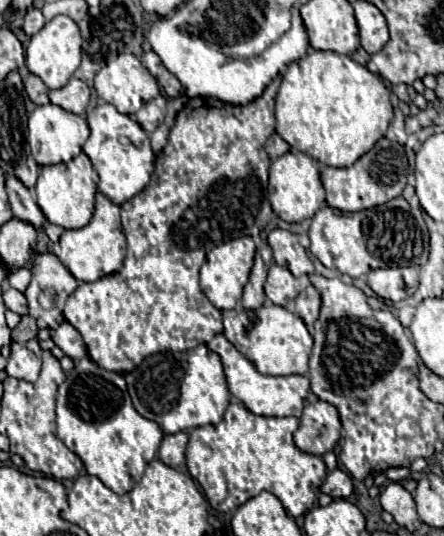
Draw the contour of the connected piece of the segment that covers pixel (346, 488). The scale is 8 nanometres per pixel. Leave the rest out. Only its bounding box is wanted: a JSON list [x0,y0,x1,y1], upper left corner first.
[320,469,352,499]

